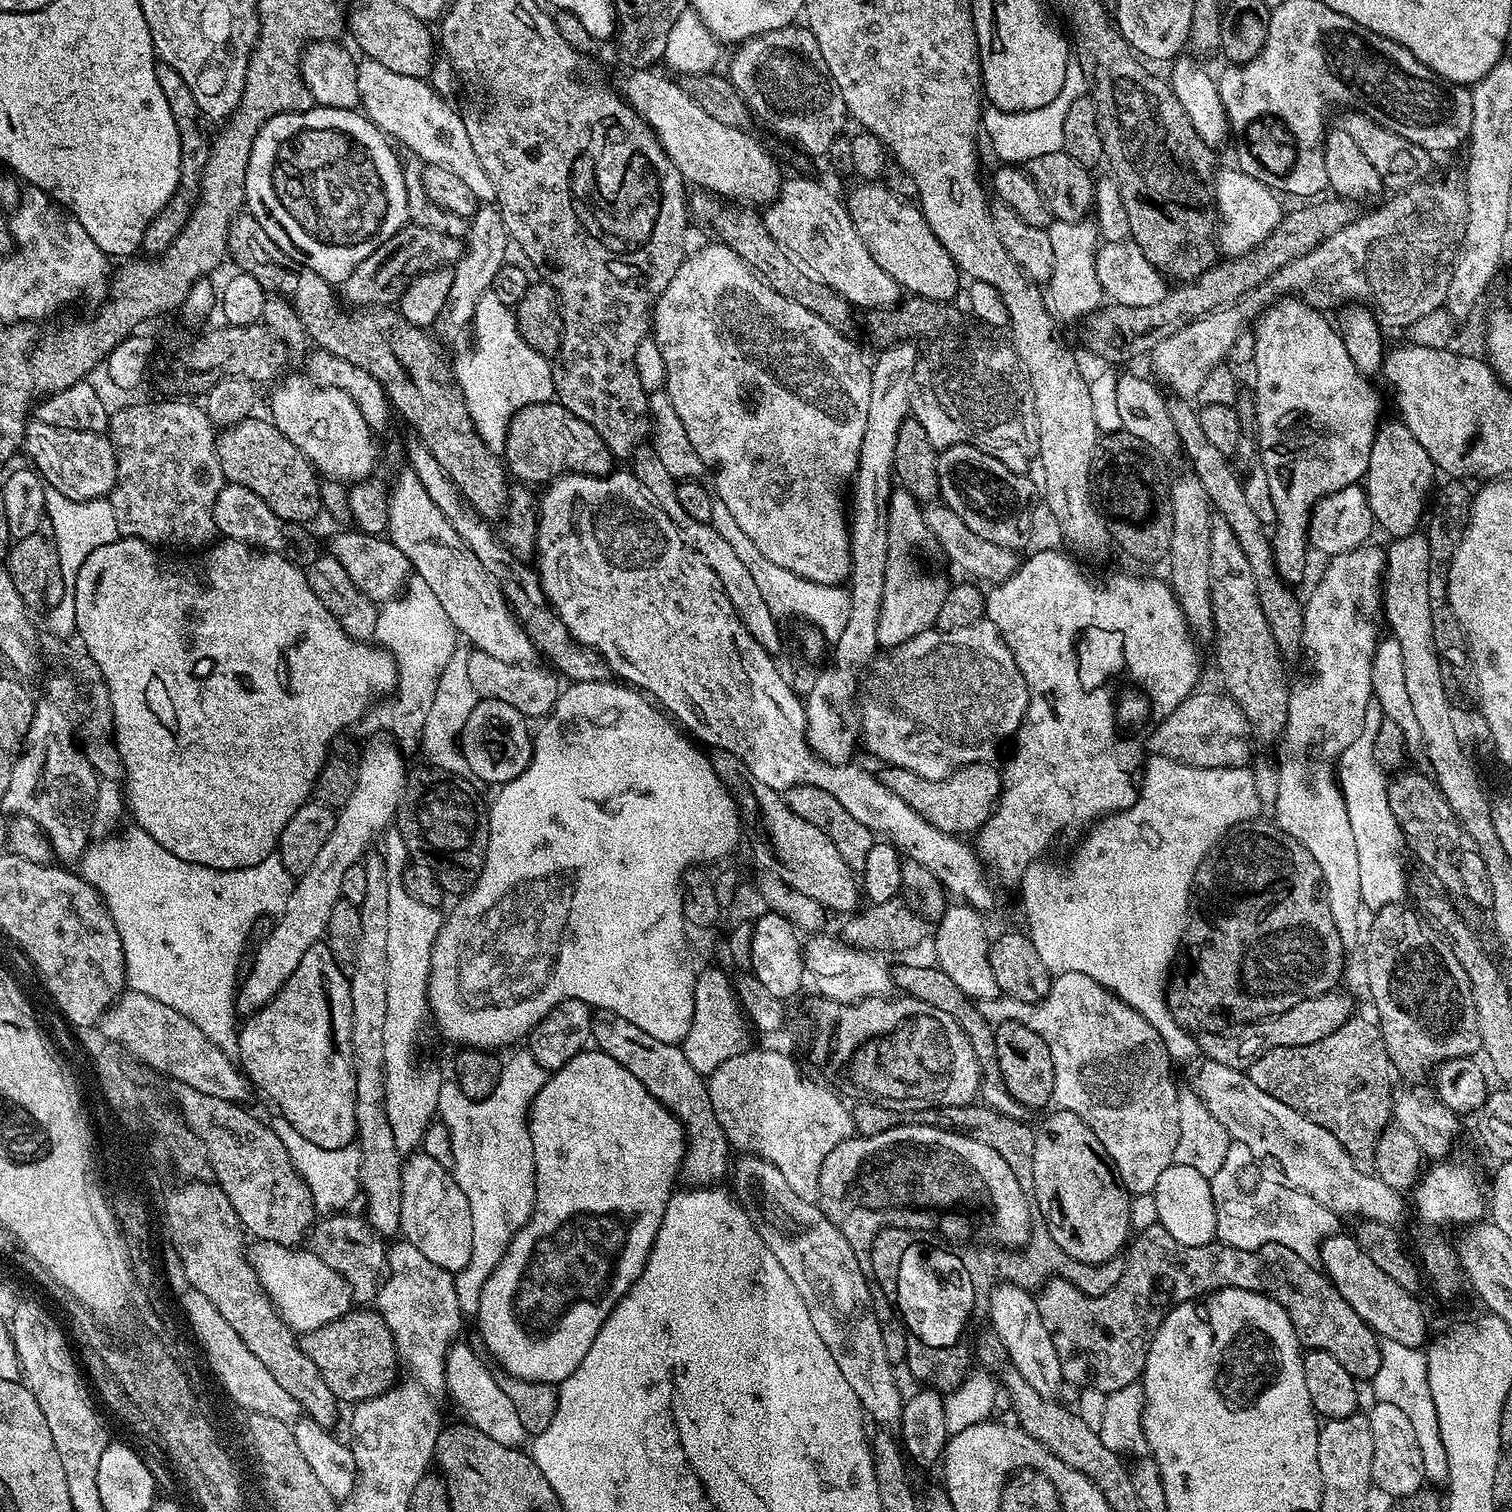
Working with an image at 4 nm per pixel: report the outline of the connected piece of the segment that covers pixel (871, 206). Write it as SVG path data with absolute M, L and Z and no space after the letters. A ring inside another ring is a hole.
M860 182L846 196L848 217L852 219L858 238L870 250L870 258L894 278L905 293L922 296L925 300L948 302L956 292L956 283L962 280L956 264L946 254L942 242L930 230L923 212L915 203L892 193L883 182Z

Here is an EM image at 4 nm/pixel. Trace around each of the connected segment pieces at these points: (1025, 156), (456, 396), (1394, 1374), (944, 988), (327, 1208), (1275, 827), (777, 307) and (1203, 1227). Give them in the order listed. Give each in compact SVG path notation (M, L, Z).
M1070 62L1066 66L1066 82L1062 82L1062 90L1058 94L1058 98L1054 98L1054 102L1050 102L1038 110L1013 112L1007 117L1008 124L1000 124L1002 113L999 108L985 107L982 112L982 132L983 135L988 135L988 144L992 147L993 154L1000 159L1000 162L1007 162L1012 166L1020 166L1034 158L1042 158L1042 154L1054 154L1061 151L1064 147L1064 123L1066 122L1066 118L1073 115L1074 109L1072 107L1079 102L1080 95L1083 97L1087 91L1088 83L1082 74L1082 66Z
M247 210L241 211L232 219L228 231L228 256L237 264L235 267L239 271L255 278L264 287L265 293L279 294L291 299L294 310L298 310L302 318L302 326L308 334L309 341L313 345L316 344L317 349L358 365L383 386L395 415L397 412L417 432L413 433L420 443L430 450L430 454L434 454L434 458L438 458L438 466L442 466L442 470L446 470L448 477L455 482L468 507L489 522L496 522L499 516L501 519L507 513L510 503L510 476L506 471L506 465L497 453L490 450L490 446L486 446L486 442L482 442L470 418L470 410L466 406L460 385L456 383L450 371L450 364L448 368L443 354L440 353L441 345L425 329L406 322L406 318L402 318L399 311L392 306L373 306L367 310L340 308L341 301L338 299L337 289L329 284L326 278L314 274L314 270L301 267L289 256L282 254L282 250L274 246L270 234L266 234L266 230L258 226L256 219Z
M1381 1339L1378 1374L1370 1381L1370 1388L1372 1388L1373 1397L1376 1400L1390 1402L1390 1406L1398 1406L1398 1410L1402 1410L1402 1414L1406 1414L1406 1418L1410 1418L1414 1438L1418 1438L1418 1450L1422 1450L1425 1477L1433 1485L1443 1485L1448 1479L1448 1463L1440 1441L1438 1414L1434 1402L1430 1398L1427 1355L1420 1348L1402 1346L1402 1342Z
M939 966L931 967L893 967L891 969L892 983L897 989L901 988L899 991L903 995L913 996L915 1000L926 1002L938 1010L946 1010L946 1014L950 1014L960 1023L962 1030L970 1038L974 1054L980 1060L982 1079L980 1082L979 1099L987 1107L994 1109L995 1112L1000 1112L1003 1116L1012 1116L1016 1120L1024 1120L1026 1116L1025 1109L1021 1108L1020 1103L1010 1094L1010 1090L1006 1090L1006 1086L1002 1082L1002 1074L996 1061L996 1033L993 1025L989 1024L986 1017L980 1012L979 1007L969 1000L967 996L964 996L962 990L958 990L958 986L954 986L954 982L950 979L950 974L943 972Z
M282 1118L271 1121L270 1127L286 1146L290 1162L309 1187L315 1211L320 1214L336 1214L347 1209L350 1200L361 1191L359 1155L354 1154L351 1147L322 1150L322 1146L314 1146L314 1142L302 1138L302 1134L298 1134L298 1130L294 1130L294 1126Z
M1257 818L1247 825L1235 829L1227 837L1223 845L1224 852L1217 851L1211 859L1201 862L1196 871L1194 881L1194 899L1190 904L1188 914L1188 925L1184 927L1184 938L1182 941L1183 951L1188 951L1188 960L1192 963L1192 969L1188 972L1184 984L1180 980L1173 979L1167 989L1168 1008L1172 1011L1172 1017L1188 1029L1189 1033L1199 1034L1202 1032L1226 1032L1245 1024L1255 1024L1258 1020L1269 1020L1272 1016L1282 1014L1298 1002L1306 1002L1315 996L1321 996L1324 992L1333 991L1344 972L1344 951L1346 945L1344 939L1338 934L1338 926L1334 922L1334 914L1330 912L1328 898L1324 890L1324 879L1322 870L1318 868L1318 862L1306 850L1306 846L1299 844L1290 834L1280 829L1280 825L1271 819Z
M723 242L715 243L698 249L693 256L692 253L685 255L684 261L676 267L675 274L670 278L666 290L662 290L662 294L656 299L656 303L652 305L650 336L651 339L656 341L658 350L662 350L662 362L666 362L666 382L664 383L664 388L670 398L670 402L674 404L675 413L678 414L679 421L685 426L691 445L698 452L698 458L704 463L705 469L710 470L710 472L716 475L715 495L722 502L726 502L726 506L730 509L730 514L734 514L734 522L738 522L738 526L742 526L742 530L749 536L750 542L754 542L754 546L758 546L758 550L762 550L762 554L766 558L770 558L770 562L775 562L777 566L782 566L785 570L790 570L790 574L798 574L798 578L806 578L810 582L818 582L822 586L843 585L852 575L852 542L850 539L850 524L846 519L846 504L845 501L844 504L840 501L840 480L846 479L847 476L848 479L855 477L856 467L860 465L860 447L862 446L862 438L866 434L866 414L868 413L868 399L870 398L869 361L864 361L863 354L844 337L847 335L841 329L822 322L822 318L818 318L818 314L806 310L806 306L798 306L798 302L794 302L790 298L778 294L778 290L771 288L767 280L759 272L753 270L729 244Z
M1173 1163L1162 1170L1154 1193L1158 1202L1158 1222L1182 1246L1201 1248L1216 1240L1216 1207L1209 1177L1198 1174L1192 1166Z

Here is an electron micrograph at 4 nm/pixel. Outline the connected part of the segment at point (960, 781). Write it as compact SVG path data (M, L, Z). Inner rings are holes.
M991 763L968 764L941 780L922 778L905 768L891 766L881 767L878 775L882 786L886 786L890 794L898 794L898 798L902 798L902 802L906 802L910 810L922 814L922 818L926 818L930 826L953 834L975 834L991 818L996 805L1000 803L1002 776L992 767Z

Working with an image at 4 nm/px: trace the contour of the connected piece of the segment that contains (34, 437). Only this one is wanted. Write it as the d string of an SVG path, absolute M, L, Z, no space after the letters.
M32 422L24 433L23 447L26 452L28 448L31 463L44 477L47 487L58 490L66 498L98 500L107 497L116 487L116 448L107 435Z

